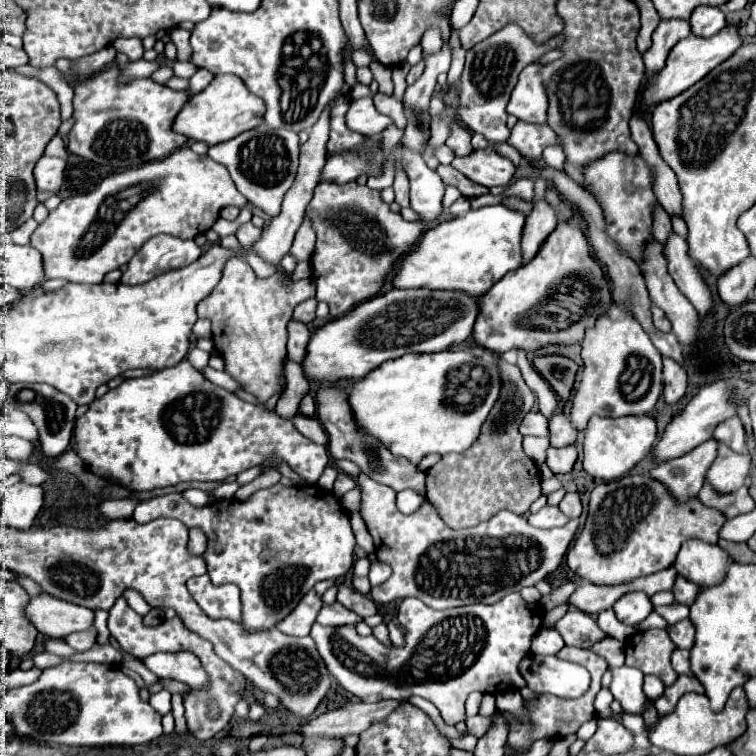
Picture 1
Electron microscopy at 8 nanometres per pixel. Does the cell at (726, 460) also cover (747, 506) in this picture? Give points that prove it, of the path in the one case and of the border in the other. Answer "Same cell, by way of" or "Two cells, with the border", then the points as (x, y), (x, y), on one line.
Two cells, with the border (705, 482), (709, 483), (710, 487), (713, 487), (713, 490), (718, 495), (729, 495), (731, 492), (736, 492), (739, 488), (746, 485)

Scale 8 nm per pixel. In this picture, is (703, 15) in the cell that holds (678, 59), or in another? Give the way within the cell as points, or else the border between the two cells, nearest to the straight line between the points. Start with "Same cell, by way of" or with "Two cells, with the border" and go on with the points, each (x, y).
Two cells, with the border (692, 33), (695, 36), (708, 38), (709, 36), (714, 36), (715, 34), (717, 34), (717, 32), (720, 32), (723, 28), (726, 28), (730, 23)

